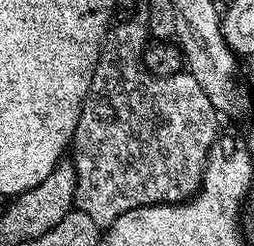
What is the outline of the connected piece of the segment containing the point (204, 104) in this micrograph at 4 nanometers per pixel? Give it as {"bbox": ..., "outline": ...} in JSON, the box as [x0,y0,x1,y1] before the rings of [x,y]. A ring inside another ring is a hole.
{"bbox":[70,17,222,229],"outline":[[[128,17],[120,21],[124,23],[117,22],[104,38],[104,44],[100,46],[100,56],[98,57],[98,65],[94,69],[92,84],[88,90],[88,96],[84,98],[82,113],[78,117],[78,125],[74,129],[70,144],[71,154],[76,154],[70,159],[72,168],[76,171],[75,210],[86,213],[88,223],[97,223],[101,229],[115,225],[119,219],[123,219],[126,213],[130,213],[130,209],[162,205],[163,203],[184,203],[187,199],[192,198],[200,190],[200,182],[204,179],[204,167],[208,163],[208,154],[222,131],[219,121],[216,120],[218,118],[216,107],[210,101],[210,97],[206,97],[202,85],[198,85],[198,81],[194,81],[192,75],[187,73],[154,75],[144,66],[144,53],[150,43],[150,36],[145,20],[140,17],[136,18]]]}

